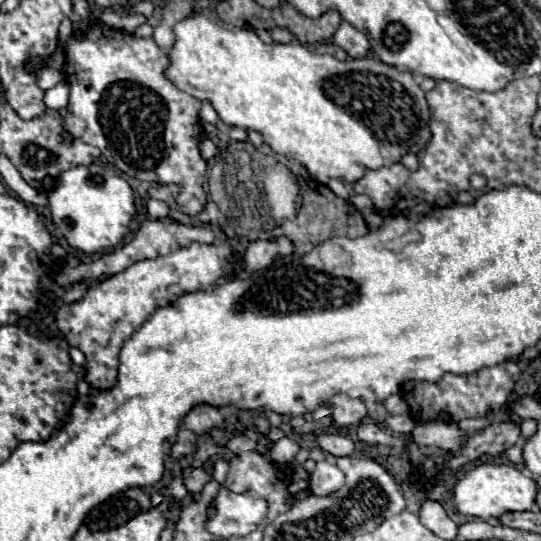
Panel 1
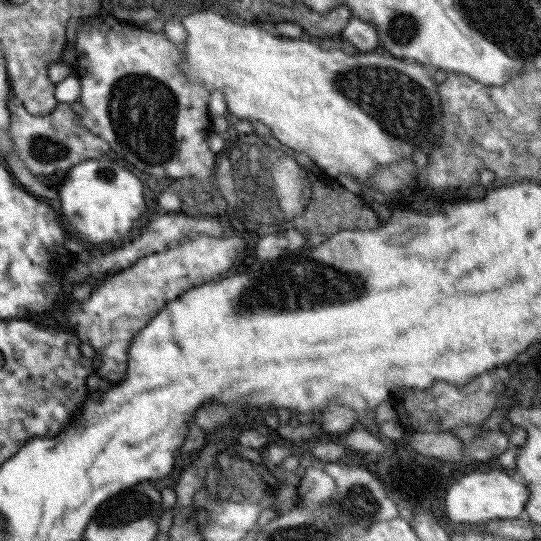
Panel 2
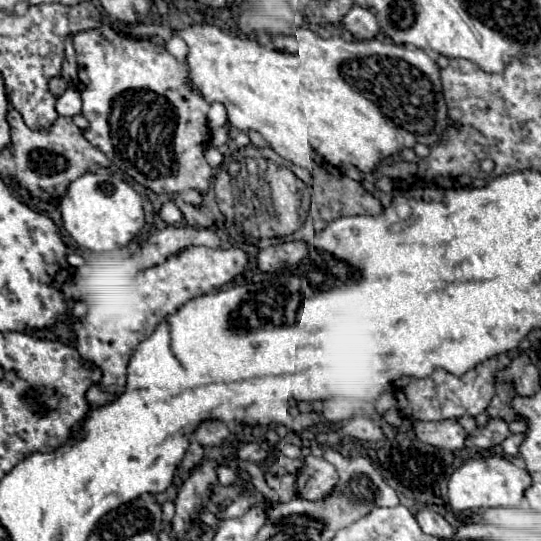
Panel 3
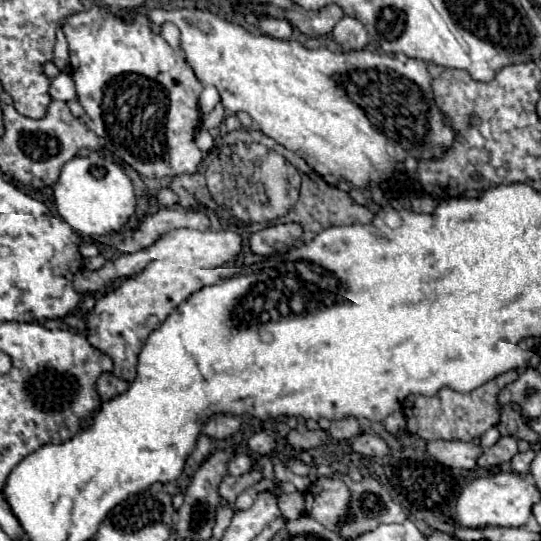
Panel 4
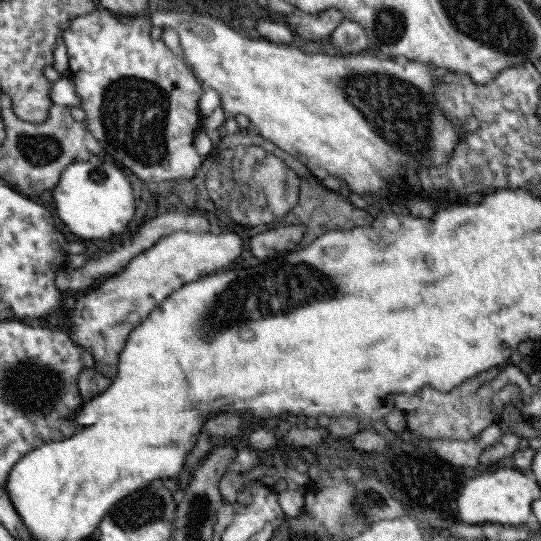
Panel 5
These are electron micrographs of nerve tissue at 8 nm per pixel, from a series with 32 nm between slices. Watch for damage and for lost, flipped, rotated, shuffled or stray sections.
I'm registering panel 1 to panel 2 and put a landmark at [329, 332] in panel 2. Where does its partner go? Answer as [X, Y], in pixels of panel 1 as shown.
[320, 338]

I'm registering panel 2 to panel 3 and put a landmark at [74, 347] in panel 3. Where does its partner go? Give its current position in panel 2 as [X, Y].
[75, 334]

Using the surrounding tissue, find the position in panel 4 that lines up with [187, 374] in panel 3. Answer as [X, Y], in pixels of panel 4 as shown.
[197, 364]

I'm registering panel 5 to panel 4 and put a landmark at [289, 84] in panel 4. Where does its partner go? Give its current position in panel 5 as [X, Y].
[288, 87]

